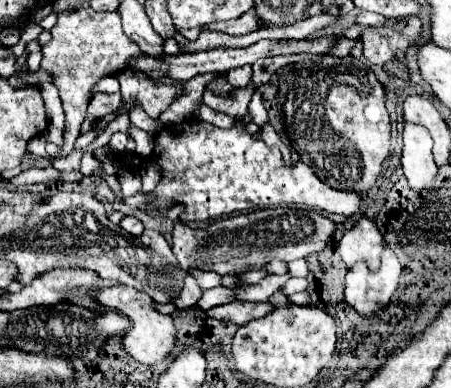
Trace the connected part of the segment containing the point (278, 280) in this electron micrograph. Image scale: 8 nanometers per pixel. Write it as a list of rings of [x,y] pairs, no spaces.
[[[286,273],[265,277],[257,284],[242,284],[234,289],[236,299],[249,302],[268,301],[269,297],[290,278]]]

